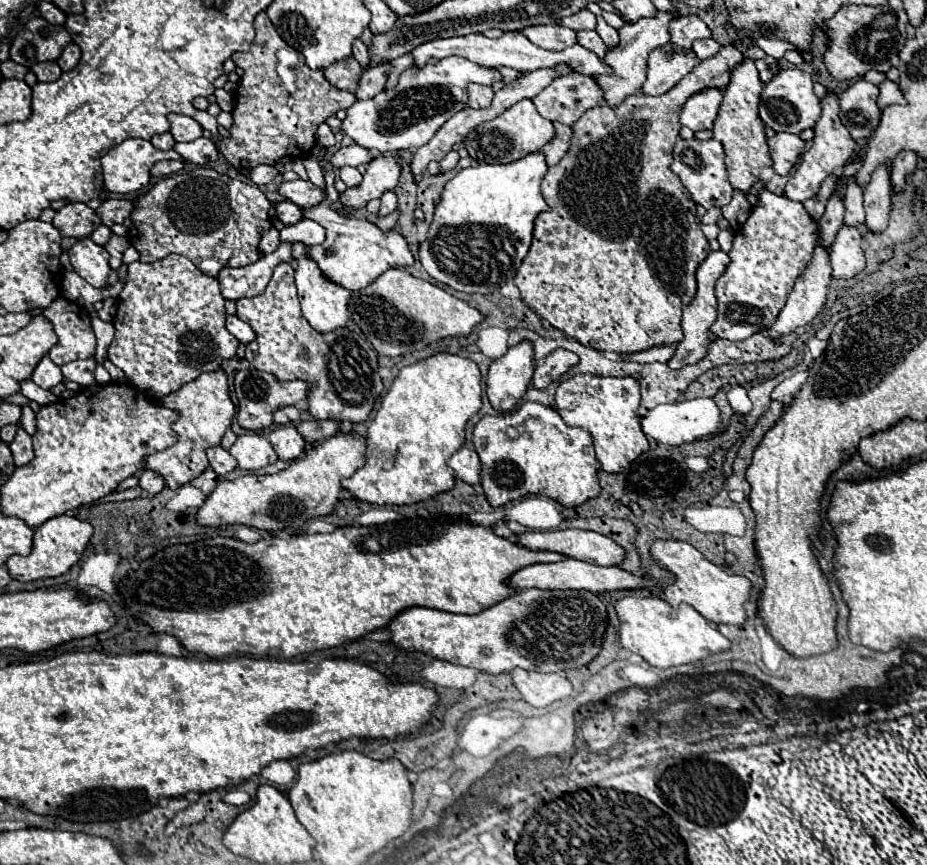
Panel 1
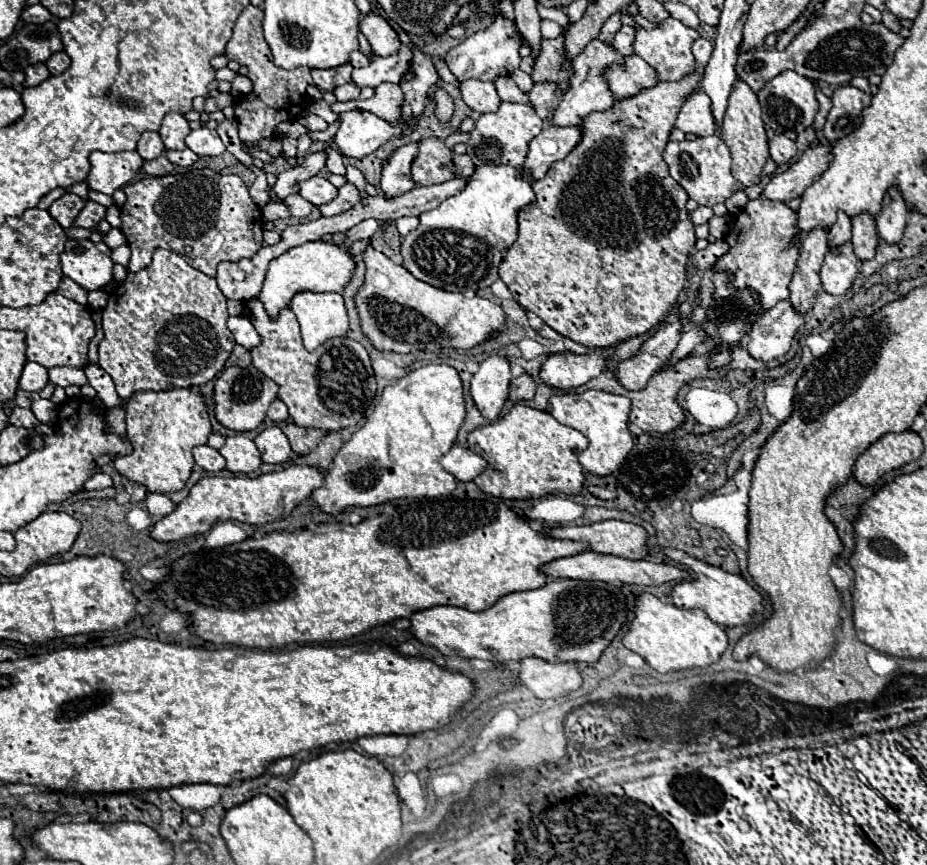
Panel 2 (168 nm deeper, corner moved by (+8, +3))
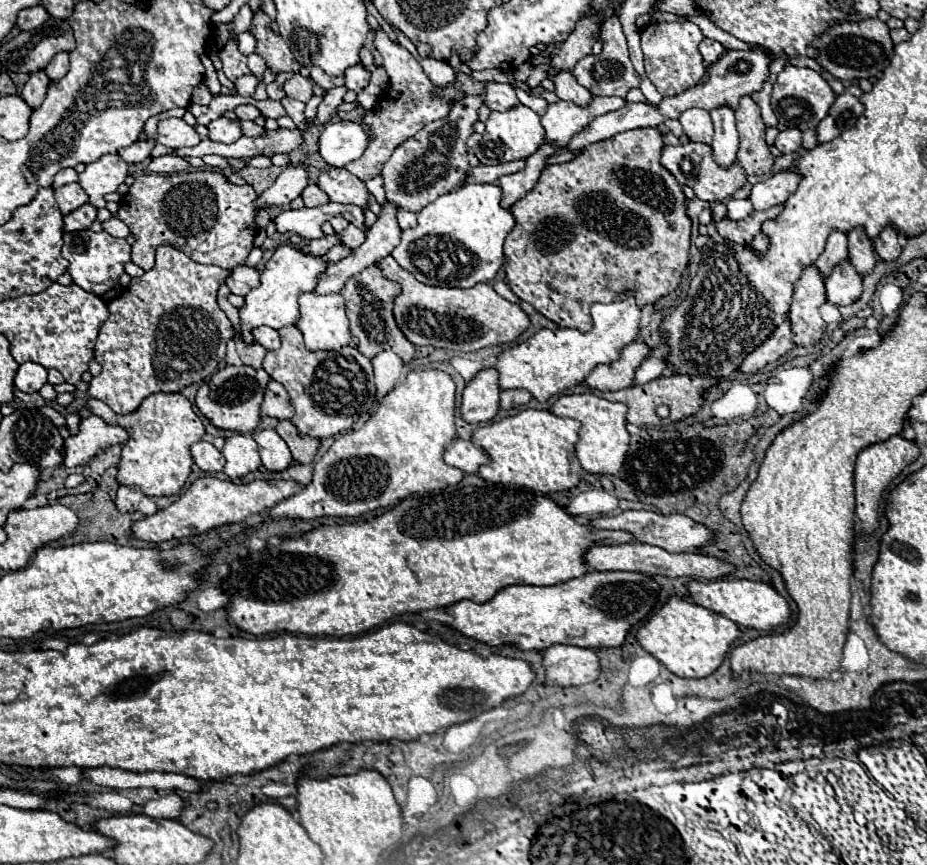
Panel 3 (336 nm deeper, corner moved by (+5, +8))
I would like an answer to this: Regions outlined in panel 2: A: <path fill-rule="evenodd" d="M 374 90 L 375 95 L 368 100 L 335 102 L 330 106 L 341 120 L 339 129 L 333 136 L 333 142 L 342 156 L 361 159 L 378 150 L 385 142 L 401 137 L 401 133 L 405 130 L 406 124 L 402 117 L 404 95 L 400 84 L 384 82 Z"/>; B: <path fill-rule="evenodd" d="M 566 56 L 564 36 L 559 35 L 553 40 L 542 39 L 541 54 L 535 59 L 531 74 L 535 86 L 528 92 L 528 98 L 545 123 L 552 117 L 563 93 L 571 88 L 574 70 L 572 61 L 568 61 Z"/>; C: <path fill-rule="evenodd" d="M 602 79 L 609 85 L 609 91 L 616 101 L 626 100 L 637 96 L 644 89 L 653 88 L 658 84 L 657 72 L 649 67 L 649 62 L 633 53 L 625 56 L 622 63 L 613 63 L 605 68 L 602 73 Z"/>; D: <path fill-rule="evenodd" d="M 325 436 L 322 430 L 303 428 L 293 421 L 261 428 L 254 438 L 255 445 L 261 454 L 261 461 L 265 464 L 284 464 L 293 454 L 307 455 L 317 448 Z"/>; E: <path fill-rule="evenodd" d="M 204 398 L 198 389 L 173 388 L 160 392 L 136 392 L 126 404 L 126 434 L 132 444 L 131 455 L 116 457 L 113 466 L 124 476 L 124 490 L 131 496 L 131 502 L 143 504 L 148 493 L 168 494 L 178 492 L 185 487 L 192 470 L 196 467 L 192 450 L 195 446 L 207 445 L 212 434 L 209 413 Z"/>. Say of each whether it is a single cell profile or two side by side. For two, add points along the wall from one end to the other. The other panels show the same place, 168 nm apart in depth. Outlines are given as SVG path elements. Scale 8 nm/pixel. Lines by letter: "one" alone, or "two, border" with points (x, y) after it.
A: two, border (338, 115), (343, 111), (357, 108), (374, 113), (391, 125), (395, 125), (402, 117)
B: two, border (535, 83), (549, 82), (562, 93)
C: one
D: two, border (280, 424), (279, 427), (287, 438), (293, 453)
E: two, border (125, 480), (131, 479), (140, 483), (147, 493)

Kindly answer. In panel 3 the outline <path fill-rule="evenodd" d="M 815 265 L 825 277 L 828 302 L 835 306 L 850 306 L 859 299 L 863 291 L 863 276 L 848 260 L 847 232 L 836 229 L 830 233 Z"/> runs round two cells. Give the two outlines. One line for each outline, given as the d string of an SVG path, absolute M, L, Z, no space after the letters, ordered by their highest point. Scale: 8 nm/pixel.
M836 229L830 233L826 240L825 249L816 259L815 265L820 274L827 278L838 263L843 263L848 258L847 232Z
M848 258L838 263L825 278L827 301L835 306L851 305L856 302L863 291L863 276L856 271Z

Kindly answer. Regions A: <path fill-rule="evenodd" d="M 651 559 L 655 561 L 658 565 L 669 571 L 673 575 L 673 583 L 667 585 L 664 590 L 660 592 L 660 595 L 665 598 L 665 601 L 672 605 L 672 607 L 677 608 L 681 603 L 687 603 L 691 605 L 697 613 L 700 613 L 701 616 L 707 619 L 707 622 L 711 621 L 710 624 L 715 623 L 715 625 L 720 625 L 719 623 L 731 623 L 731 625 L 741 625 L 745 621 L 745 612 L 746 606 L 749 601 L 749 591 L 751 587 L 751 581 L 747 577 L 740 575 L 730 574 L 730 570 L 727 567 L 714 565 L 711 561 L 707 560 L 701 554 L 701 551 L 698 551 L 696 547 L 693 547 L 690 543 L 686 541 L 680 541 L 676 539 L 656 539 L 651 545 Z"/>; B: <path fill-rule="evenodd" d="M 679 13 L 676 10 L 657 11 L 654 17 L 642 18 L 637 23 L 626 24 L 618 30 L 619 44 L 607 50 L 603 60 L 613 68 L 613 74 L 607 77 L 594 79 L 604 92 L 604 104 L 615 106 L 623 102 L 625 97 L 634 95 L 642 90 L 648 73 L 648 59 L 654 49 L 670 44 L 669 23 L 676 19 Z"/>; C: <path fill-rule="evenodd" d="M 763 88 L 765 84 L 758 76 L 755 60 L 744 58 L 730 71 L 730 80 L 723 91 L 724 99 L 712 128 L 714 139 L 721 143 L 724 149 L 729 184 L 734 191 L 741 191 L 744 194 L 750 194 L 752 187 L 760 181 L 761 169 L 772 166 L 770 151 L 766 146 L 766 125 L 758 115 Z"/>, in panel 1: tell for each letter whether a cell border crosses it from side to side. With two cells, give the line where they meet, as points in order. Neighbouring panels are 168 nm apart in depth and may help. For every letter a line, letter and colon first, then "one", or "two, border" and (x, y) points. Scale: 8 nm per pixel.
A: one
B: one
C: one

